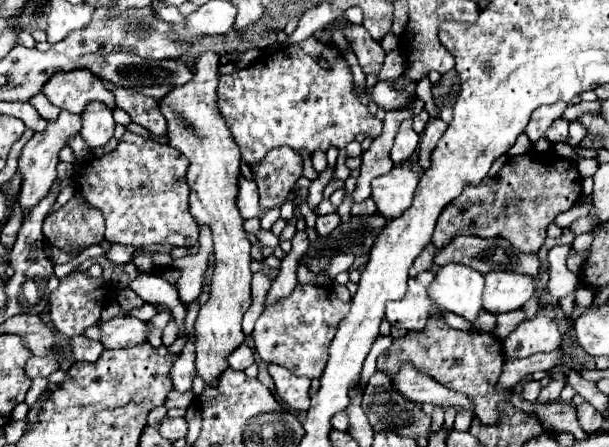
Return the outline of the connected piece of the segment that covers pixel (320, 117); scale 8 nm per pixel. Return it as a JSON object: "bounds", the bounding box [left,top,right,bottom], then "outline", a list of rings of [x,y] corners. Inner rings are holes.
{"bounds":[217,36,383,166],"outline":[[[313,36],[297,42],[295,46],[289,46],[285,50],[279,50],[275,54],[263,54],[255,64],[221,76],[217,86],[217,102],[219,110],[235,136],[235,142],[241,148],[241,158],[251,166],[277,146],[289,146],[293,150],[323,150],[327,152],[331,146],[345,148],[351,140],[355,140],[357,134],[367,134],[369,138],[377,138],[383,124],[375,116],[369,114],[367,106],[359,102],[359,98],[353,94],[353,74],[343,58],[343,54],[337,48],[329,48],[319,44]],[[323,56],[325,60],[331,60],[331,72],[319,68],[317,60]]]}

